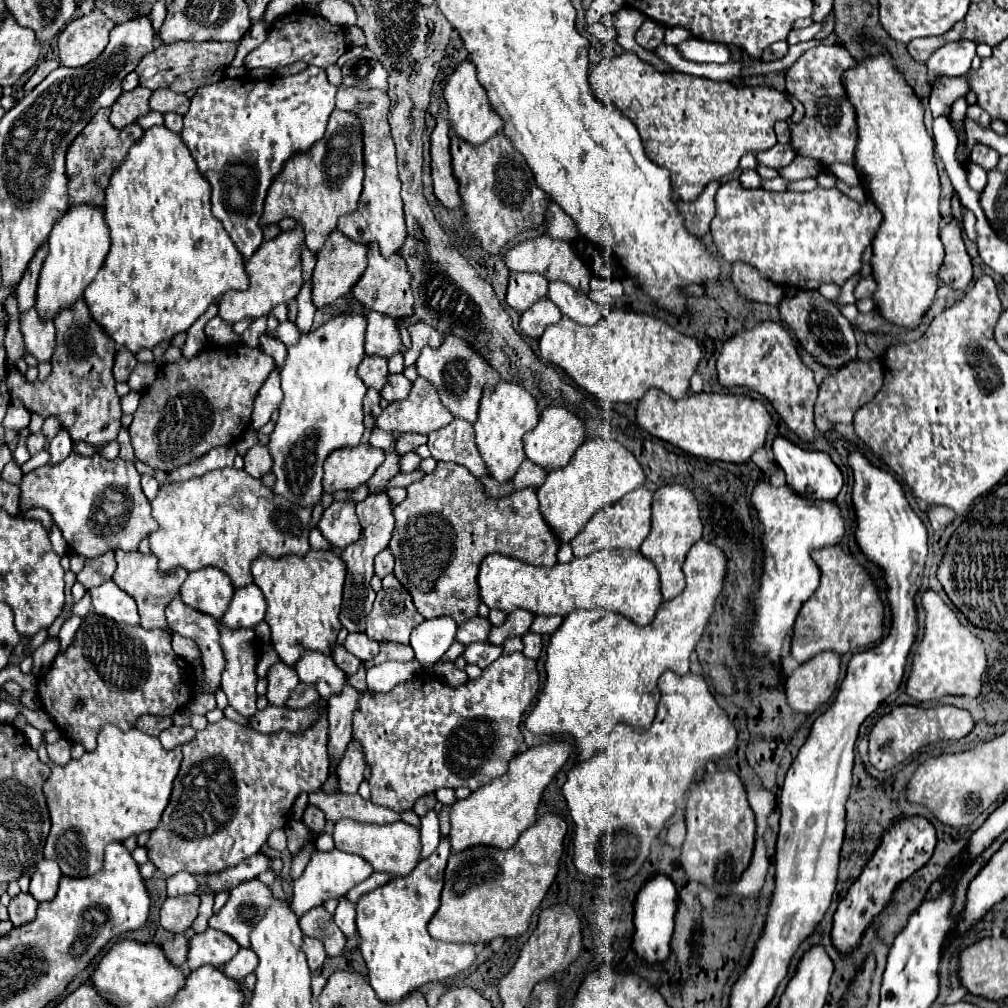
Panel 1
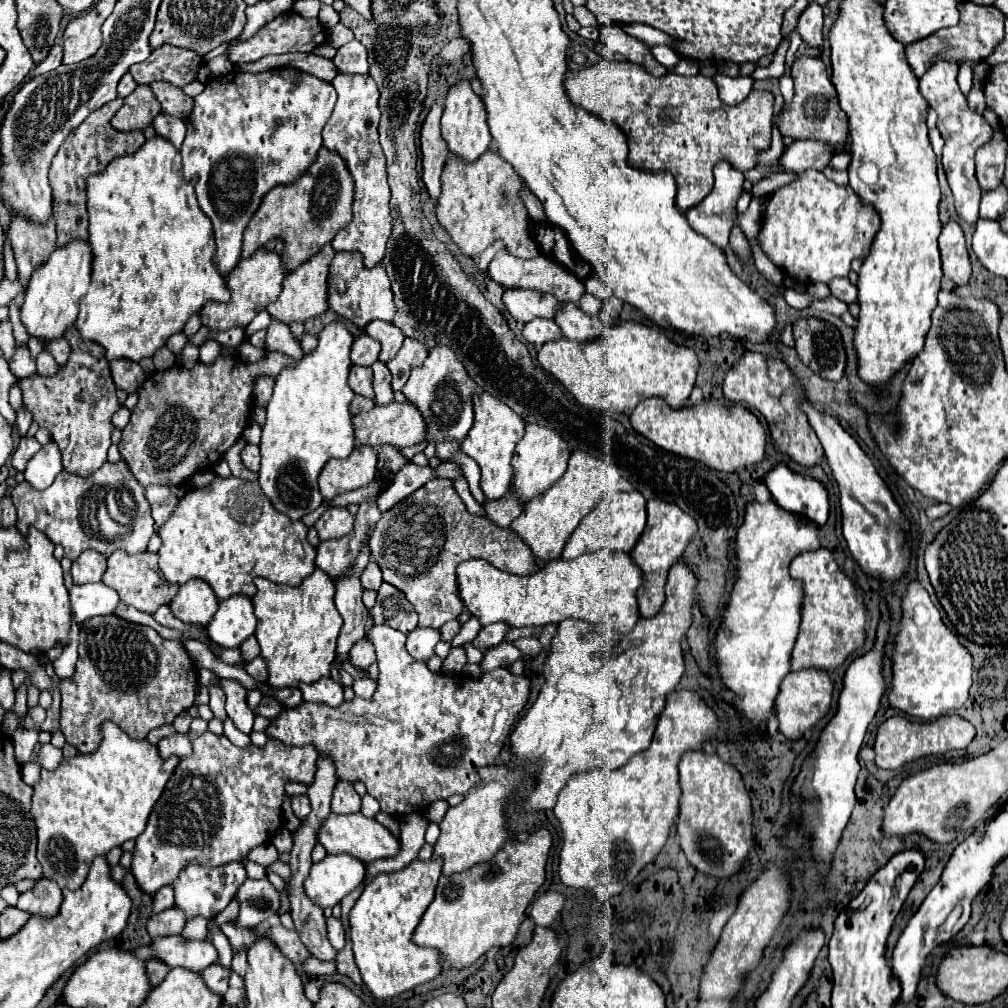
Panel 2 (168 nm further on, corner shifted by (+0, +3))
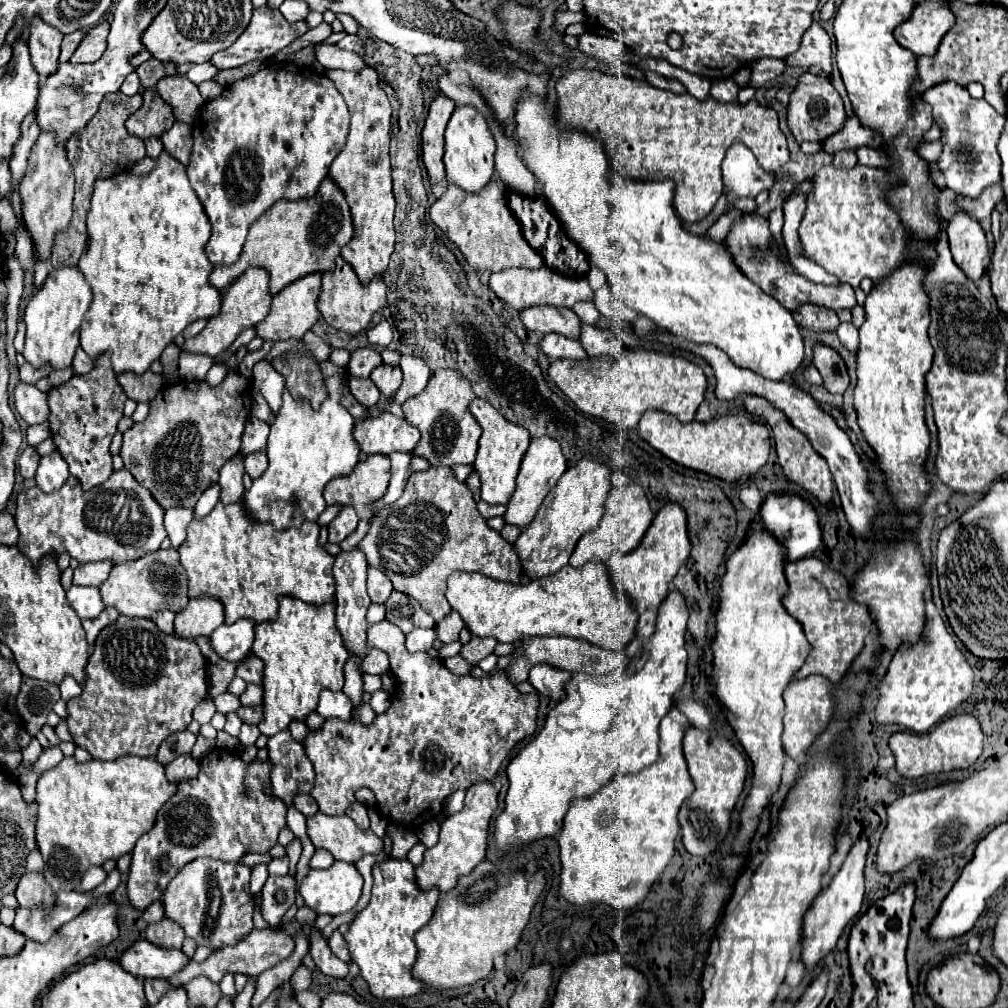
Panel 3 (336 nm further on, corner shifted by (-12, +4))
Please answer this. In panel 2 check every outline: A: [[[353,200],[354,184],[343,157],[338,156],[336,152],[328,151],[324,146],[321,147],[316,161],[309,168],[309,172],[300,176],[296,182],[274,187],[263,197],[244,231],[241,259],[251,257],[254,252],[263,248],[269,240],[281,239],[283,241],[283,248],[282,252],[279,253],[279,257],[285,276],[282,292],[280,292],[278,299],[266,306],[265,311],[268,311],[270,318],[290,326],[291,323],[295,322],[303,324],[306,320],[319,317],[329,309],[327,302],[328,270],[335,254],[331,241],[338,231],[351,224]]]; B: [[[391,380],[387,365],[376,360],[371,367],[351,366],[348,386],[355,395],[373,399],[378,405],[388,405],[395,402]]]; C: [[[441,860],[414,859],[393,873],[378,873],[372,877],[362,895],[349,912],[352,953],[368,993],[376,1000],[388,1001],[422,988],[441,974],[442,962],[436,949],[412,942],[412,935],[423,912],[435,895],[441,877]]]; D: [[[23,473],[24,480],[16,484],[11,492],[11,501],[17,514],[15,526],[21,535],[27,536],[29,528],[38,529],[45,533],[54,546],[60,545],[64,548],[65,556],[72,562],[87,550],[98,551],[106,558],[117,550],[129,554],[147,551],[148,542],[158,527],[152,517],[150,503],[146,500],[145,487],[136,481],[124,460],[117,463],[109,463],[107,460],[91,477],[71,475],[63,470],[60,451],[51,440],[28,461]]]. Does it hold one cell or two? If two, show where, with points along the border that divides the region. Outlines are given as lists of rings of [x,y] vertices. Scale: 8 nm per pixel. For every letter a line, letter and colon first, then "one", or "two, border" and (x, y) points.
A: two, border (330, 244), (326, 243), (311, 257), (285, 274)
B: two, border (371, 367), (371, 383), (373, 398)
C: one
D: two, border (63, 470), (42, 490), (37, 490), (24, 480)

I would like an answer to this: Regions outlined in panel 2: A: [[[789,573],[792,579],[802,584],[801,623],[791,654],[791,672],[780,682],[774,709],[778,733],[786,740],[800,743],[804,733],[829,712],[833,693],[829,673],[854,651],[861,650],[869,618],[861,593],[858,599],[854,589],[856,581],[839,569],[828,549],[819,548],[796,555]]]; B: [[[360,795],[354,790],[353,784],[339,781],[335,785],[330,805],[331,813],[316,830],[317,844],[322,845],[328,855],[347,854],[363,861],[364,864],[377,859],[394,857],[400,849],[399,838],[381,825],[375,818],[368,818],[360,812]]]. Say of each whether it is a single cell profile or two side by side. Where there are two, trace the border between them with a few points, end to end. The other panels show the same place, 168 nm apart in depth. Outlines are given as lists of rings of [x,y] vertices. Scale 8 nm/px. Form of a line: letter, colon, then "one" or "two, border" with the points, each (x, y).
A: two, border (791, 672), (810, 667), (829, 672)
B: two, border (331, 812), (339, 814), (359, 812)

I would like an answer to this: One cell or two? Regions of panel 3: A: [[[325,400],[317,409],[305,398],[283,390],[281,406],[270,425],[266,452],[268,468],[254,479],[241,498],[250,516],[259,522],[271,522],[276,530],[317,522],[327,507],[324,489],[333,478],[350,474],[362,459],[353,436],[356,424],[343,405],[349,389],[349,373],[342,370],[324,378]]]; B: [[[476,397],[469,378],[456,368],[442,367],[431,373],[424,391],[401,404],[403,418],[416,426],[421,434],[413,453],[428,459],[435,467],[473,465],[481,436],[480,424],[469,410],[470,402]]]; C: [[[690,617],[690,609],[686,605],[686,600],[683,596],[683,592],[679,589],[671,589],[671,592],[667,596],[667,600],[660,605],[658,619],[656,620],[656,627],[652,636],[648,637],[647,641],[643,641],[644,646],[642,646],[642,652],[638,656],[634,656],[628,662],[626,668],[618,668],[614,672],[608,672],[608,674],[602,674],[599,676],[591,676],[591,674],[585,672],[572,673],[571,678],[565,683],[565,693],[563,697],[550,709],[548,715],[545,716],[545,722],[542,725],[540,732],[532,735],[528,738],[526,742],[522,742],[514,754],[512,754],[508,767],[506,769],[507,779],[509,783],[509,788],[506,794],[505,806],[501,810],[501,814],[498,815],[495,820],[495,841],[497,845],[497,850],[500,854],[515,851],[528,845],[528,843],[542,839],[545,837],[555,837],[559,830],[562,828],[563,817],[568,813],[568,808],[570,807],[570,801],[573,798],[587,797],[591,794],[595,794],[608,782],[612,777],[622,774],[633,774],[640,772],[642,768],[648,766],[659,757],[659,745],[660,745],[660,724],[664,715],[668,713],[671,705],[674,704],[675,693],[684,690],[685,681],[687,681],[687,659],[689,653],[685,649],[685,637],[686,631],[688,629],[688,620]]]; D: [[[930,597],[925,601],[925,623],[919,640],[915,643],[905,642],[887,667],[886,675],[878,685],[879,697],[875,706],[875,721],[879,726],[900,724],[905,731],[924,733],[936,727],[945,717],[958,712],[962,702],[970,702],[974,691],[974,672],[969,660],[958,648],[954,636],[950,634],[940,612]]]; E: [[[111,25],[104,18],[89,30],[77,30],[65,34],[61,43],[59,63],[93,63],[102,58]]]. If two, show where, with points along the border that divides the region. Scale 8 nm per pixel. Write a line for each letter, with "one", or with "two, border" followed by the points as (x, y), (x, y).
A: one
B: one
C: one
D: one
E: two, border (85, 30), (83, 38), (69, 57), (69, 61)

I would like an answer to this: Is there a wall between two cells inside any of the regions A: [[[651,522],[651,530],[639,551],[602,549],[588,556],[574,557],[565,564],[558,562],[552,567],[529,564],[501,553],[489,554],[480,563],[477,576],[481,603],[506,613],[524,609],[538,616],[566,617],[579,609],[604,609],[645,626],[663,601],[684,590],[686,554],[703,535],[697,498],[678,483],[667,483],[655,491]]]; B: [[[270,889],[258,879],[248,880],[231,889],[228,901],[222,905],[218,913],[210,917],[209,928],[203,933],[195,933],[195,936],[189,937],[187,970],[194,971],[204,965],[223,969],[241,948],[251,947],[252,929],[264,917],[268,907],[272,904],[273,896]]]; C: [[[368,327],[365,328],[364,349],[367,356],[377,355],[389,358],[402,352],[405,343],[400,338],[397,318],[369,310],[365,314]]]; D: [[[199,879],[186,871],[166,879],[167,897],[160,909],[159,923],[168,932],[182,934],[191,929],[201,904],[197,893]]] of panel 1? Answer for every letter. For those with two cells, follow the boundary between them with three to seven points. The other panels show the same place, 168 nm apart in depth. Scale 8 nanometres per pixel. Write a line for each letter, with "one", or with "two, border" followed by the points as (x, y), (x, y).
A: two, border (638, 551), (655, 565), (659, 577), (661, 598), (663, 600)
B: two, border (209, 927), (225, 932), (241, 947)
C: one
D: two, border (196, 893), (188, 892), (167, 897)

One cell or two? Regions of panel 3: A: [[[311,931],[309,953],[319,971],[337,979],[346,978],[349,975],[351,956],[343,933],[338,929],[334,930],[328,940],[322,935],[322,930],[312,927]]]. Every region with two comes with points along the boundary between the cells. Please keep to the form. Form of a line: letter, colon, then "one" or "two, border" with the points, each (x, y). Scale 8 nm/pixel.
A: two, border (328, 940), (329, 948), (348, 963)

